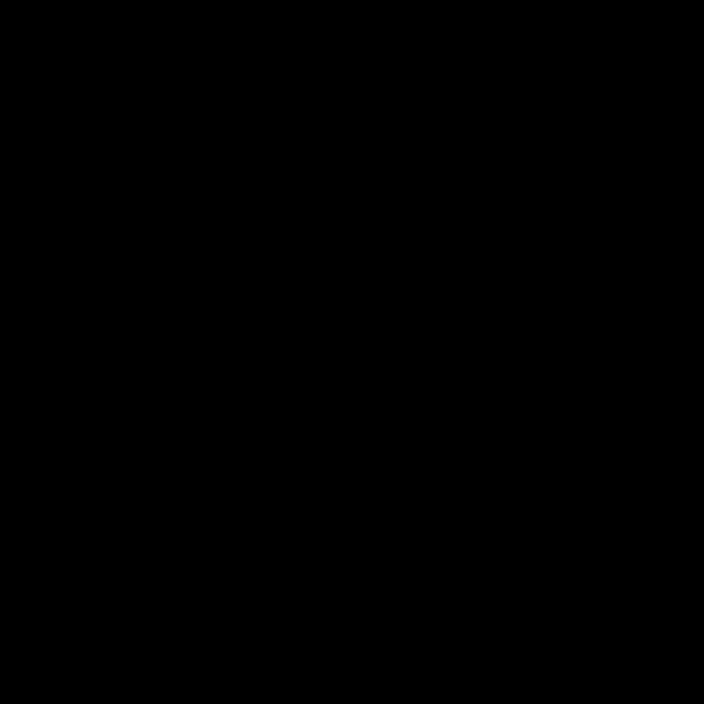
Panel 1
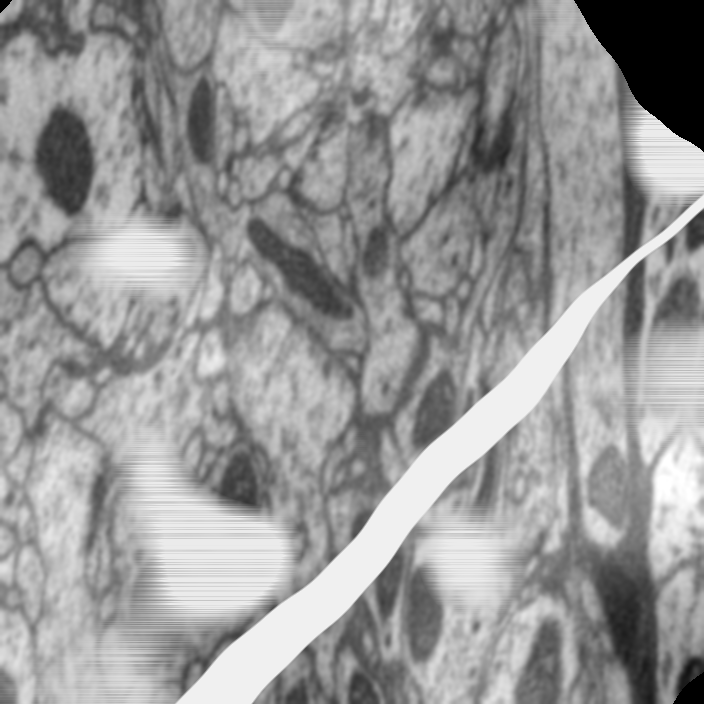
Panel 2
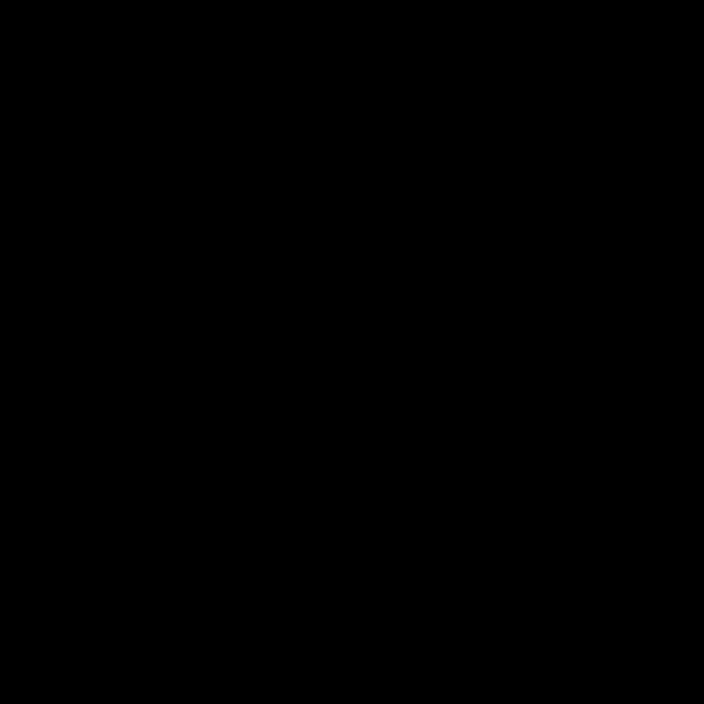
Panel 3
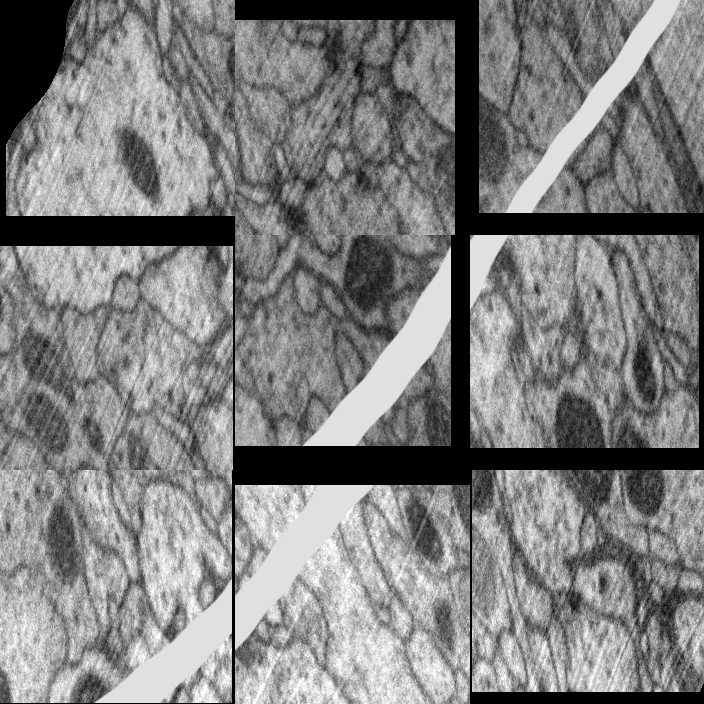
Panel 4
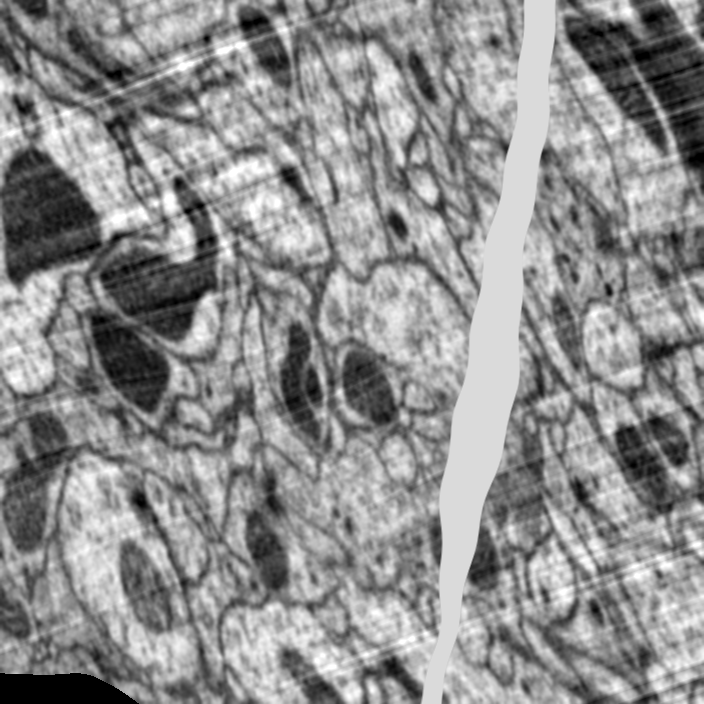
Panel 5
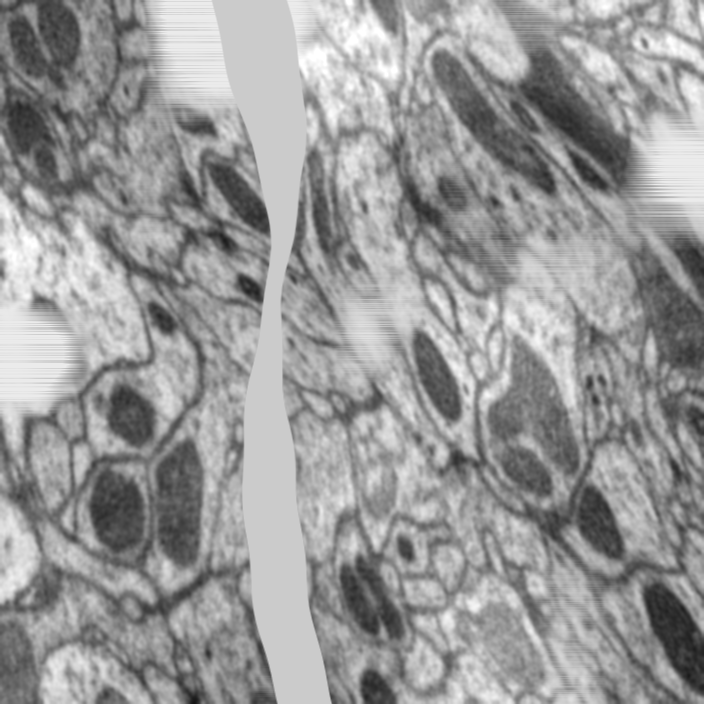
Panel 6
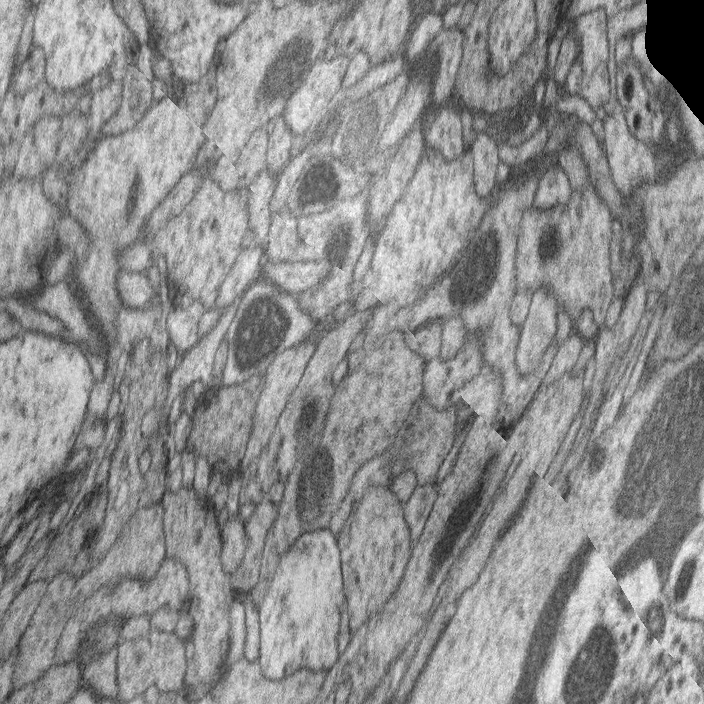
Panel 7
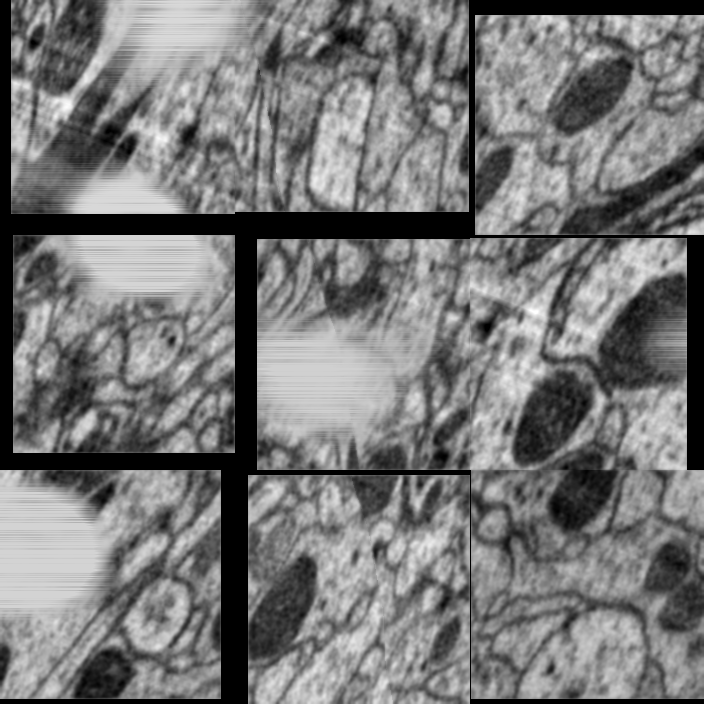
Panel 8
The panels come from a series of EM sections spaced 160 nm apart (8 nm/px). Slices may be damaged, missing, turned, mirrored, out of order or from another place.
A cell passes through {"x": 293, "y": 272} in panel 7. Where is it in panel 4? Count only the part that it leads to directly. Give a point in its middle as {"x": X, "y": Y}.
{"x": 289, "y": 355}

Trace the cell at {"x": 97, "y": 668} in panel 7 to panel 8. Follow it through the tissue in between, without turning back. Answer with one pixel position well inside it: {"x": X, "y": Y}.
{"x": 654, "y": 138}

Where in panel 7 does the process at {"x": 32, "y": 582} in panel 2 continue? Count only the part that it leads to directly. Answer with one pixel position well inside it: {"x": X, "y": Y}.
{"x": 197, "y": 101}

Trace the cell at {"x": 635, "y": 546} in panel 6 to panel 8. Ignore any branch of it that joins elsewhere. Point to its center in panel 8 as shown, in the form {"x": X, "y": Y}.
{"x": 153, "y": 347}

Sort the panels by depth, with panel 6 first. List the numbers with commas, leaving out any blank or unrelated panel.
6, 5, 8, 2, 4, 7

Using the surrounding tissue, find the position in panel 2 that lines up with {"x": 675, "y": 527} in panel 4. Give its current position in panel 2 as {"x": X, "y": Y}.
{"x": 441, "y": 678}

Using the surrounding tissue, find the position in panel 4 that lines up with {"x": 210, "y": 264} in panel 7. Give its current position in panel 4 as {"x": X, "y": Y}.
{"x": 301, "y": 326}

